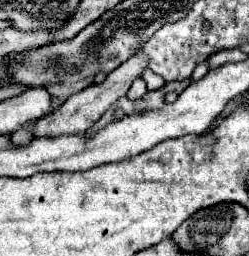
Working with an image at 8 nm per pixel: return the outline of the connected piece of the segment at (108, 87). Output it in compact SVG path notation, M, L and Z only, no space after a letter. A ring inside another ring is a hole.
M143 54L131 56L131 58L129 58L127 62L123 62L117 70L109 72L109 76L107 76L105 82L93 84L93 86L89 86L89 88L85 88L85 90L73 94L73 96L71 96L63 106L59 106L53 114L49 114L47 118L37 120L37 122L31 126L33 138L43 138L43 136L55 138L55 136L63 136L63 134L83 134L91 124L95 124L95 122L105 114L105 110L107 110L113 102L117 102L121 96L127 94L131 82L133 82L135 78L139 78L145 68L147 68L147 60L145 60Z

